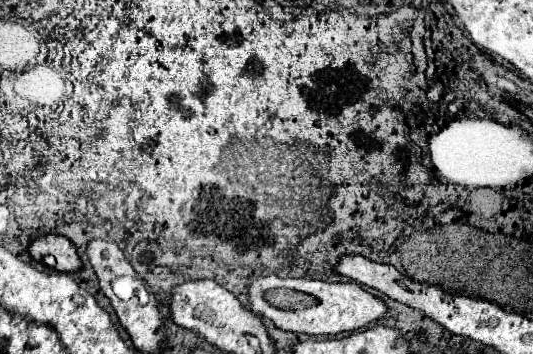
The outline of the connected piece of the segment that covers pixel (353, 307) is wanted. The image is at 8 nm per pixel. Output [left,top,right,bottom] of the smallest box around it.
[249,275,389,335]

